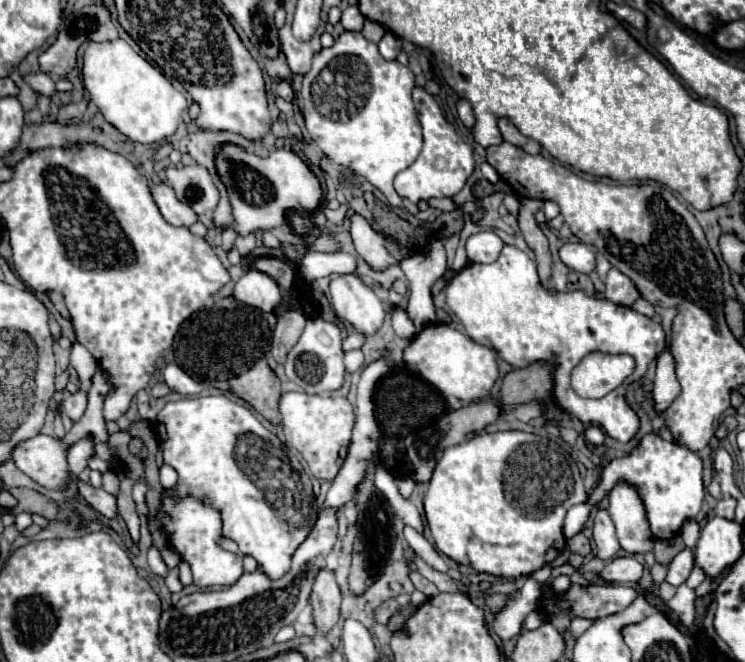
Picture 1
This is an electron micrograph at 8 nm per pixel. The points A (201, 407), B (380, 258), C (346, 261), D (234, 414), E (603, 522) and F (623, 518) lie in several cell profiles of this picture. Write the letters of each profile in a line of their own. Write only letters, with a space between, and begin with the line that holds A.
A D
B
C
E
F

